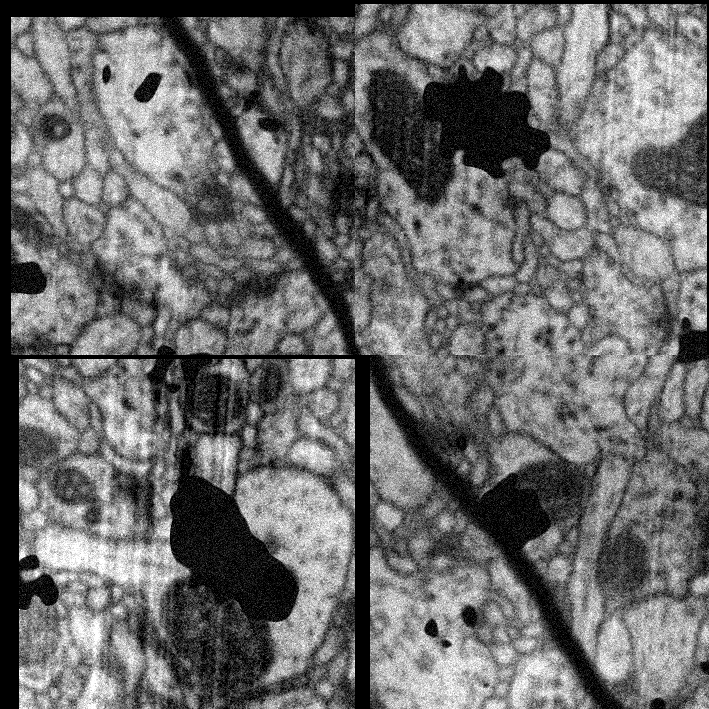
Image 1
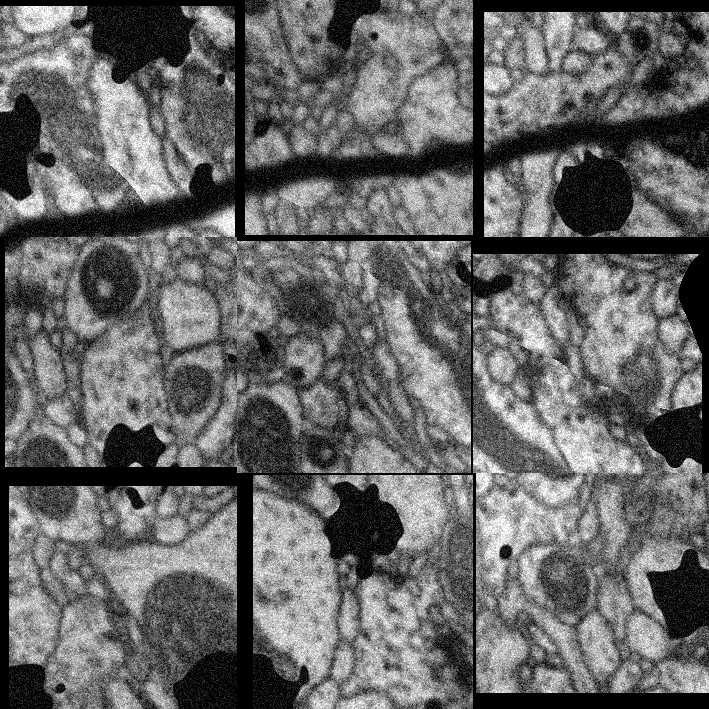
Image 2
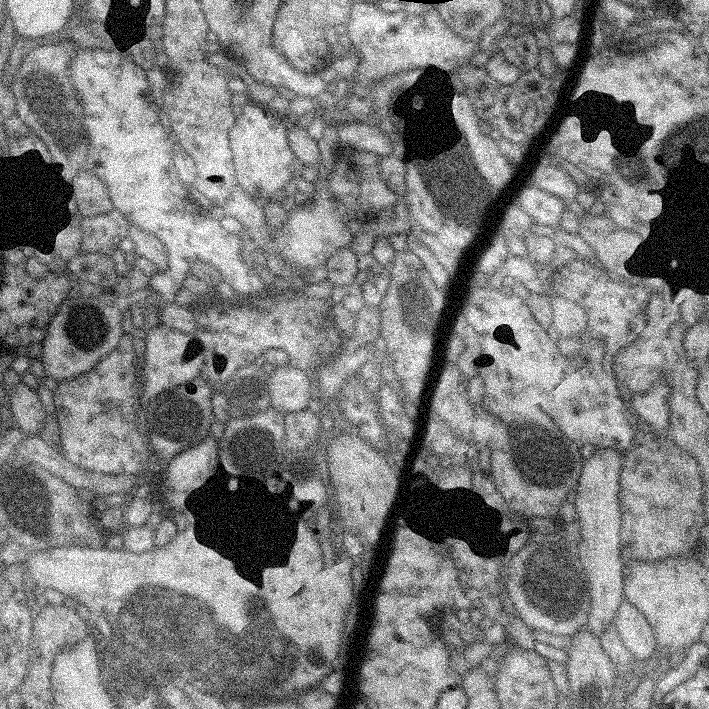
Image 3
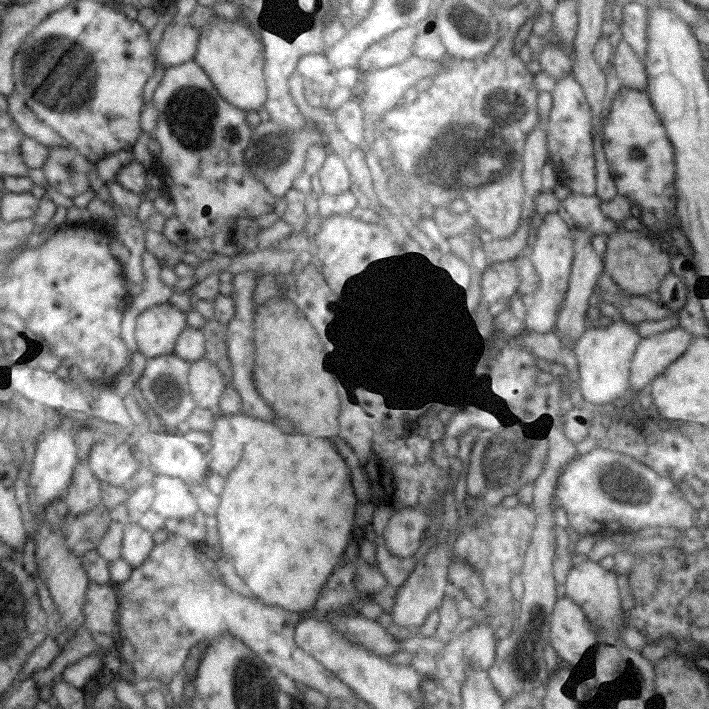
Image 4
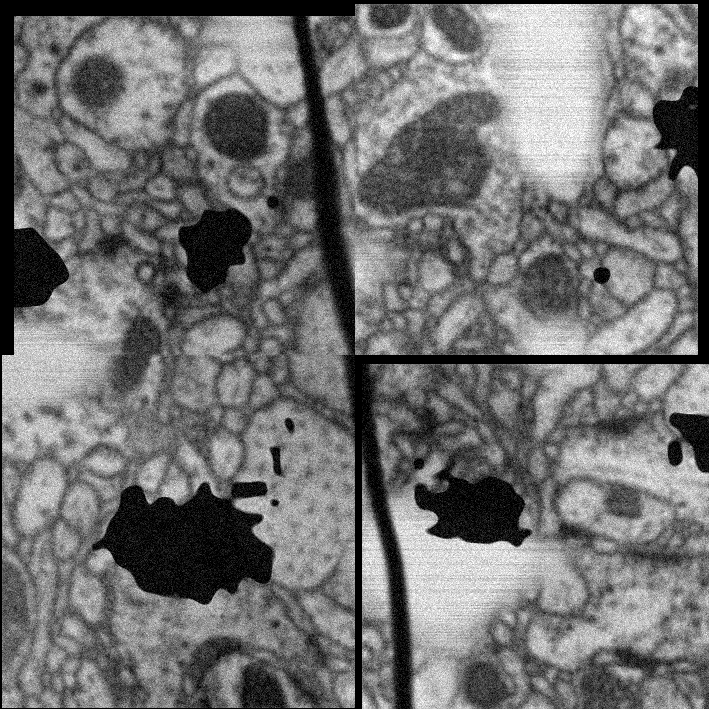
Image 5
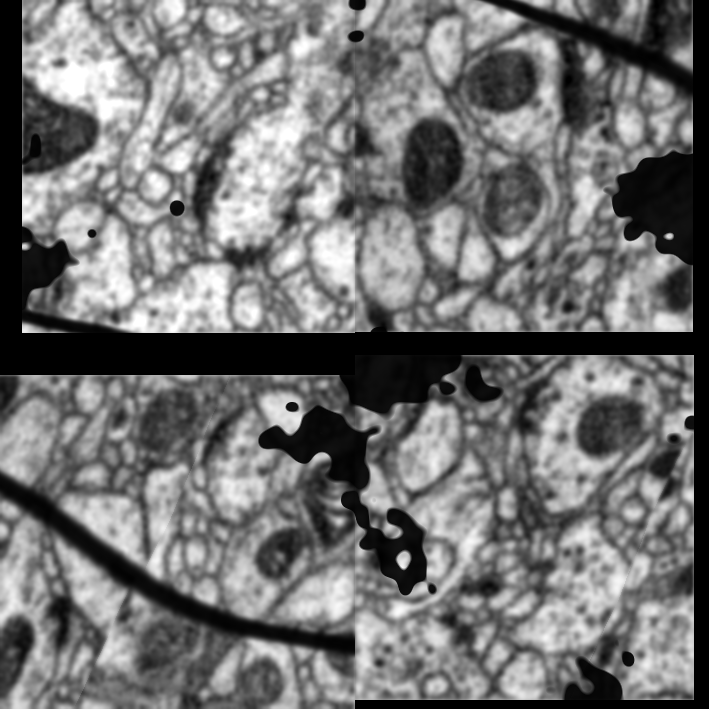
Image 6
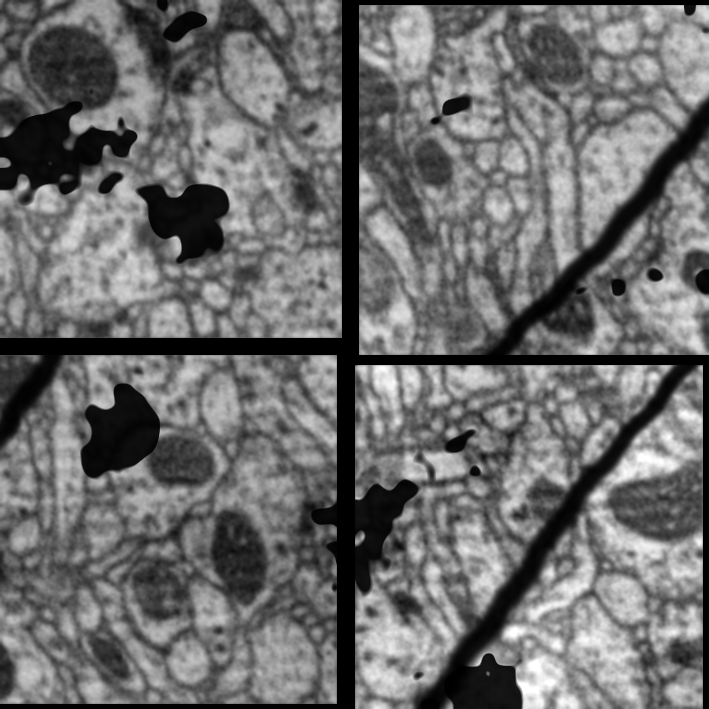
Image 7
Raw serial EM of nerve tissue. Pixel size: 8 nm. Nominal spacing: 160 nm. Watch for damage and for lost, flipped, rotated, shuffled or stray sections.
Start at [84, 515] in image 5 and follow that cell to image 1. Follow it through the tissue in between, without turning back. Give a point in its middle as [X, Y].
[70, 398]

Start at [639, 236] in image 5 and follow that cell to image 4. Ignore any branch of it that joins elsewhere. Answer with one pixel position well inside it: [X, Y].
[584, 210]

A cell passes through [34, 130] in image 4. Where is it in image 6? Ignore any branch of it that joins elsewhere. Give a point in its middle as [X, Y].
[679, 424]

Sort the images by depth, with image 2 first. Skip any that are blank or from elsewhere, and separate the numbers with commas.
2, 3, 1, 6, 7, 4, 5

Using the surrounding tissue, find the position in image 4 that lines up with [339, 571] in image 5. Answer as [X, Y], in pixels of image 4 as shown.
[331, 577]

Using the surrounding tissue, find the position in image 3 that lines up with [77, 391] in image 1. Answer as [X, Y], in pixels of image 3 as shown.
[40, 409]

